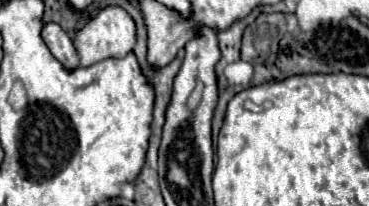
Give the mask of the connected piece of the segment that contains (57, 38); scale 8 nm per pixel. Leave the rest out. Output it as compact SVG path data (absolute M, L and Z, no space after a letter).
M45 23L43 27L43 41L53 53L53 57L65 67L65 69L77 69L79 67L79 55L71 41L71 37L55 23Z

